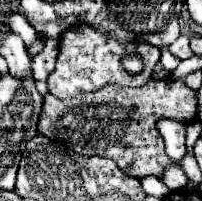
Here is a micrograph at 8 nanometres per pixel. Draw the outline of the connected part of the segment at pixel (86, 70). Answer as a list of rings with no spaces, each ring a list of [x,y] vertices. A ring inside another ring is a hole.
[[[75,23],[71,25],[65,35],[61,35],[59,39],[59,55],[57,55],[57,67],[55,71],[49,75],[47,79],[47,87],[49,87],[49,93],[57,95],[57,97],[73,97],[73,95],[81,95],[81,93],[87,93],[87,91],[93,91],[93,89],[99,89],[103,87],[105,83],[117,83],[117,85],[129,85],[129,87],[141,87],[145,85],[149,79],[151,79],[151,73],[153,73],[153,67],[155,63],[159,61],[161,53],[155,45],[149,45],[149,43],[141,43],[141,41],[129,41],[129,43],[121,43],[119,39],[113,39],[113,37],[107,37],[105,31],[101,29],[95,29],[87,23]],[[125,53],[139,53],[143,57],[143,63],[145,63],[145,69],[141,71],[141,75],[129,75],[123,71],[121,67],[121,57]]]

